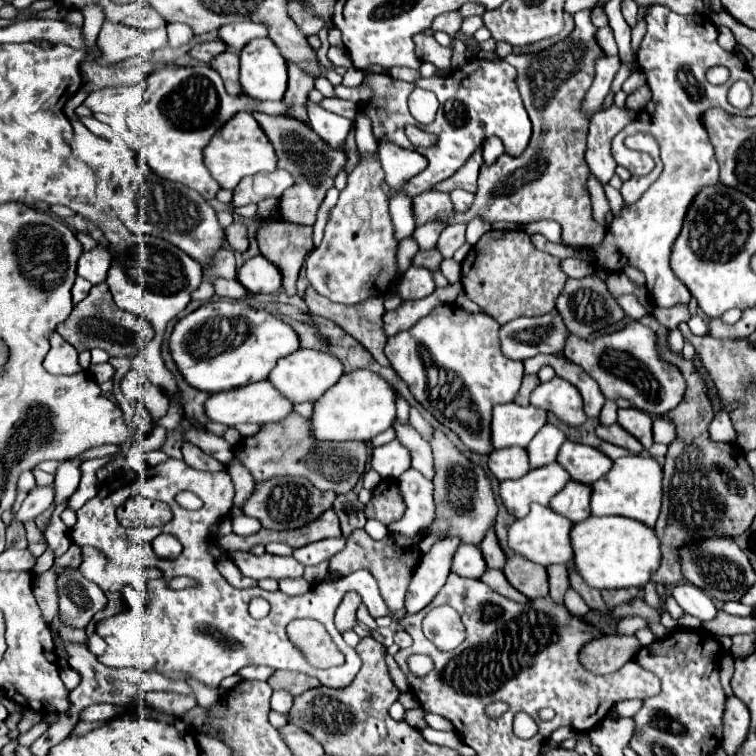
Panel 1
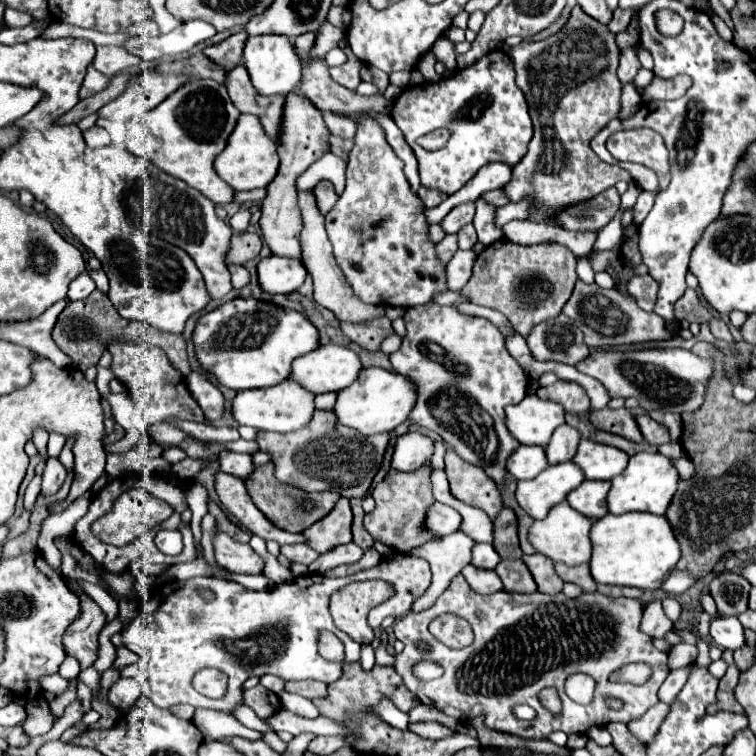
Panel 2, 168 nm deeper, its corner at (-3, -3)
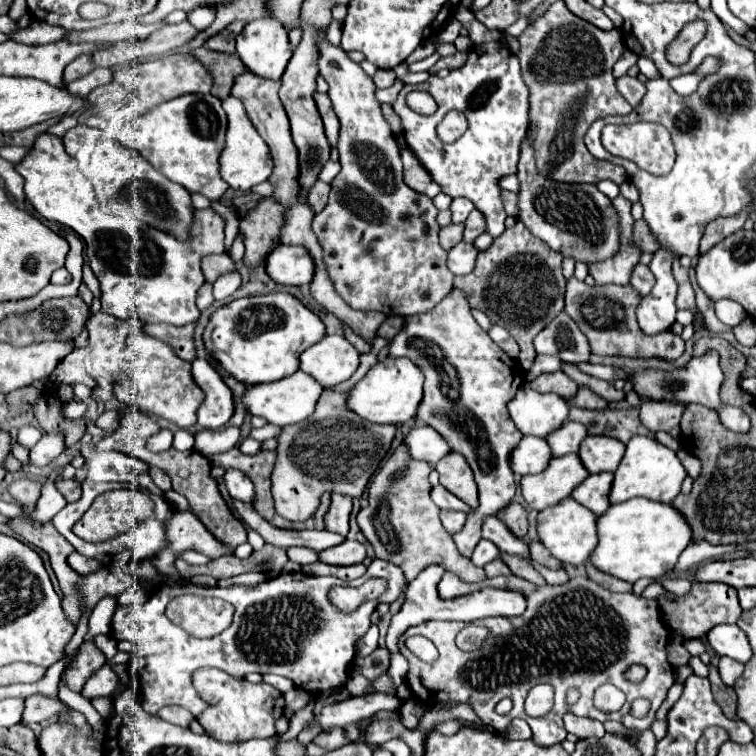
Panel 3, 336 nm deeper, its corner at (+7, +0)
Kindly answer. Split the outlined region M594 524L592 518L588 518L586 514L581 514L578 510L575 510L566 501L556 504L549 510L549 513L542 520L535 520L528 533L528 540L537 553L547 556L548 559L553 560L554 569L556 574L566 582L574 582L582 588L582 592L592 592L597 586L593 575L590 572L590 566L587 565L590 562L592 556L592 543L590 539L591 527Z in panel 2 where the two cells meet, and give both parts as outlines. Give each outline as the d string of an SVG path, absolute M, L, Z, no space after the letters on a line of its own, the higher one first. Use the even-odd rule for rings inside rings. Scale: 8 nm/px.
M566 501L556 504L542 520L535 520L528 533L528 540L537 553L547 556L553 562L561 562L566 566L586 565L592 556L590 539L592 518L581 514Z
M555 562L554 569L564 583L574 582L582 588L582 592L592 592L597 588L593 575L590 572L590 566L587 564L566 566L566 564L561 562Z

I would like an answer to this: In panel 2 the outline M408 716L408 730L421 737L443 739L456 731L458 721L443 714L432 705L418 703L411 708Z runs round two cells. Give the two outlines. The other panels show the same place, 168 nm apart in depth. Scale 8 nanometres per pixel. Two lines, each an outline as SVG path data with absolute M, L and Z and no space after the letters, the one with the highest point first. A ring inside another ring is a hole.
M418 703L415 708L411 708L409 712L407 711L408 721L409 723L417 723L417 722L440 722L449 728L452 728L453 731L456 731L456 726L458 721L453 719L450 716L443 714L432 705L425 705L424 703Z
M434 721L409 723L408 730L429 739L443 739L454 732L452 728Z

